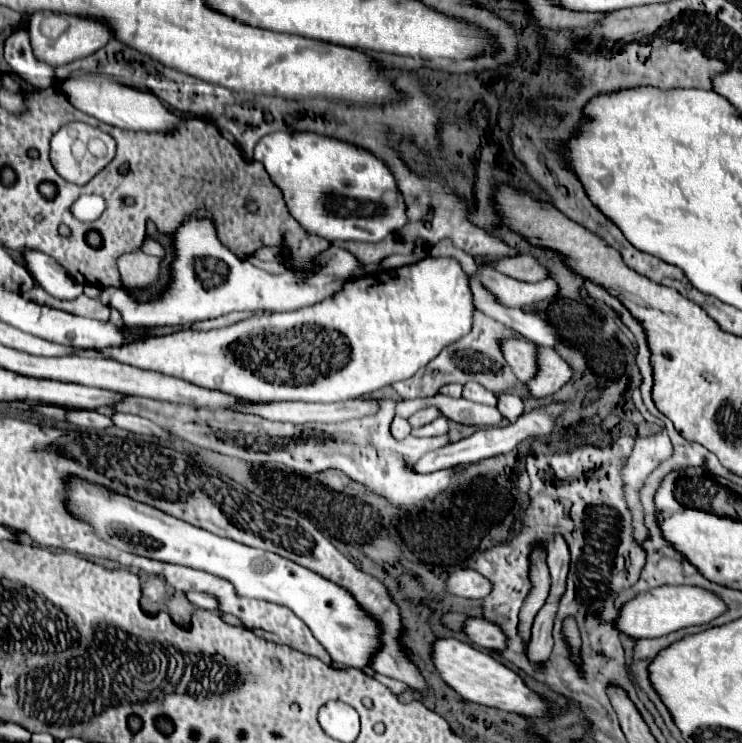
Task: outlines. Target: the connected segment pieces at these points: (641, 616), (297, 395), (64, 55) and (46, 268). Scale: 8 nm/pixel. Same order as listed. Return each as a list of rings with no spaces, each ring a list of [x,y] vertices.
[[[661,586],[647,592],[639,592],[635,598],[625,602],[619,616],[613,620],[613,628],[629,638],[659,638],[669,632],[687,626],[699,626],[725,612],[725,604],[711,592],[689,586]]]
[[[427,256],[415,264],[409,264],[397,270],[383,270],[377,274],[367,274],[357,280],[349,280],[343,286],[343,290],[337,292],[337,296],[331,296],[329,300],[323,300],[321,304],[315,304],[311,308],[301,308],[295,312],[281,312],[281,314],[251,316],[237,324],[209,330],[209,332],[187,328],[165,336],[149,336],[145,340],[135,340],[133,344],[95,348],[95,350],[121,364],[159,372],[165,376],[175,376],[195,386],[201,386],[207,390],[219,390],[235,398],[245,398],[245,400],[251,398],[253,402],[265,402],[265,400],[341,402],[341,400],[351,400],[351,398],[371,394],[383,386],[411,378],[419,368],[431,362],[441,352],[441,348],[445,348],[445,344],[451,344],[453,340],[459,340],[461,336],[465,336],[473,324],[475,308],[471,298],[473,296],[469,292],[467,276],[461,270],[457,260]]]
[[[31,12],[29,14],[29,36],[31,36],[31,46],[33,52],[39,60],[51,64],[51,66],[59,66],[59,64],[67,64],[79,58],[85,58],[93,52],[97,52],[99,48],[103,48],[109,40],[113,40],[113,30],[103,24],[101,20],[93,20],[93,18],[81,18],[81,16],[73,16],[73,14],[59,14],[59,18],[63,18],[67,22],[67,28],[63,28],[57,34],[47,34],[43,30],[43,22],[49,18],[49,12]]]
[[[27,250],[23,252],[27,260],[27,268],[33,274],[33,278],[55,298],[61,300],[75,300],[83,294],[83,286],[77,284],[73,278],[69,278],[69,272],[55,262],[51,256],[43,256],[43,252]]]

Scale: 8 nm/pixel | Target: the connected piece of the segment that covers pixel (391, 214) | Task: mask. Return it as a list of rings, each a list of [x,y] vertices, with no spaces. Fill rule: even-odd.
[[[273,132],[257,142],[253,158],[265,164],[269,178],[283,192],[291,216],[309,234],[329,242],[381,242],[405,226],[405,204],[391,172],[381,160],[361,148],[311,132]]]

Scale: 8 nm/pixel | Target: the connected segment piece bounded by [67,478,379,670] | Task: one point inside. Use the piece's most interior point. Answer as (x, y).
(350, 635)

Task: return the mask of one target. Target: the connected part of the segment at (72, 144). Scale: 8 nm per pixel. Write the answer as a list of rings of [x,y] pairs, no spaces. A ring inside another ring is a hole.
[[[71,122],[63,126],[51,140],[51,164],[61,178],[73,184],[87,184],[97,172],[101,172],[115,156],[115,140],[89,124]]]

